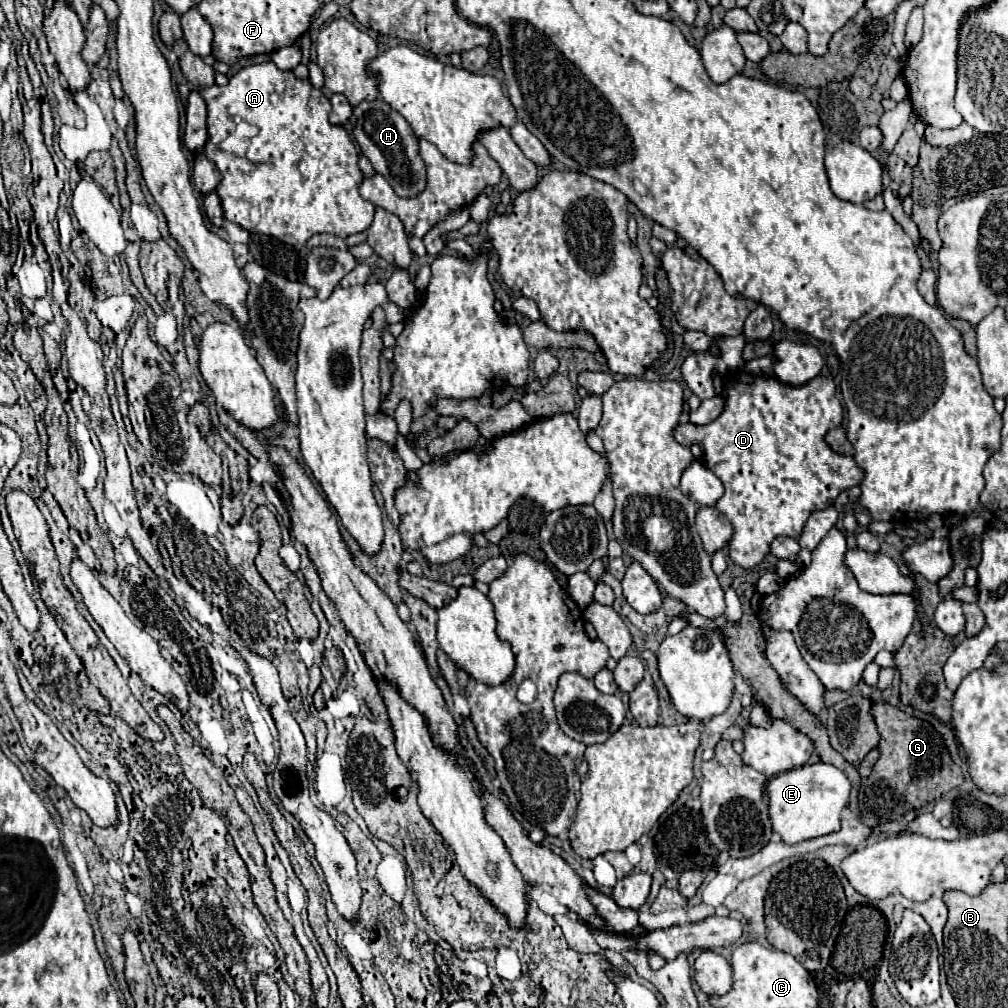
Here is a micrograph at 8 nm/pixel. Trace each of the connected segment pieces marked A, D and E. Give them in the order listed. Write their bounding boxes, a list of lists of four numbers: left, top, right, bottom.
[[199,60,375,250],[675,370,863,568],[767,764,851,846]]

